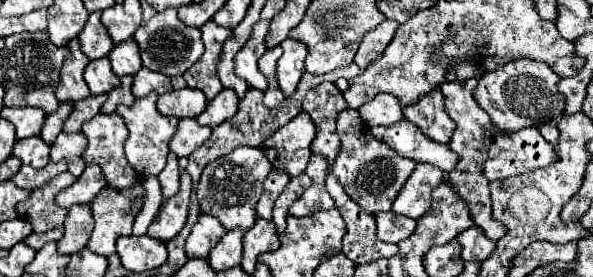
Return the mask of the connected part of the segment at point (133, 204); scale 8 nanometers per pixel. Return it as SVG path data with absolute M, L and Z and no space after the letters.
M142 182L134 184L134 188L124 188L122 192L110 186L102 188L90 202L94 230L88 248L102 256L114 254L116 238L120 234L132 234L134 216L140 212L142 200L144 200Z

